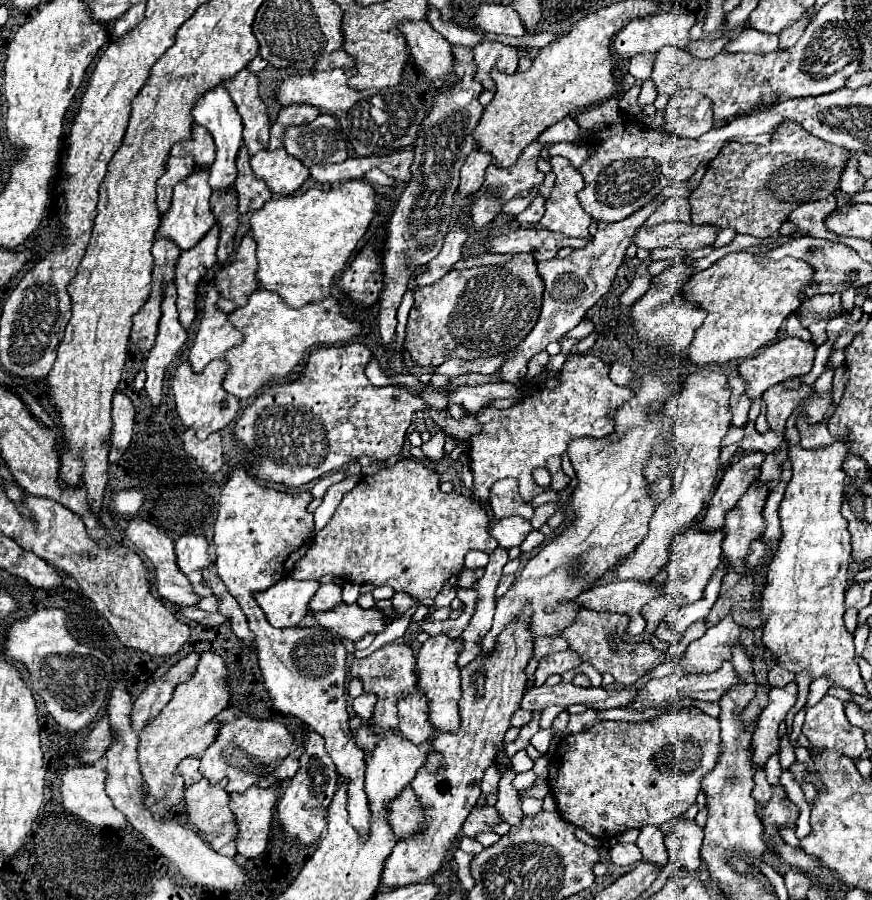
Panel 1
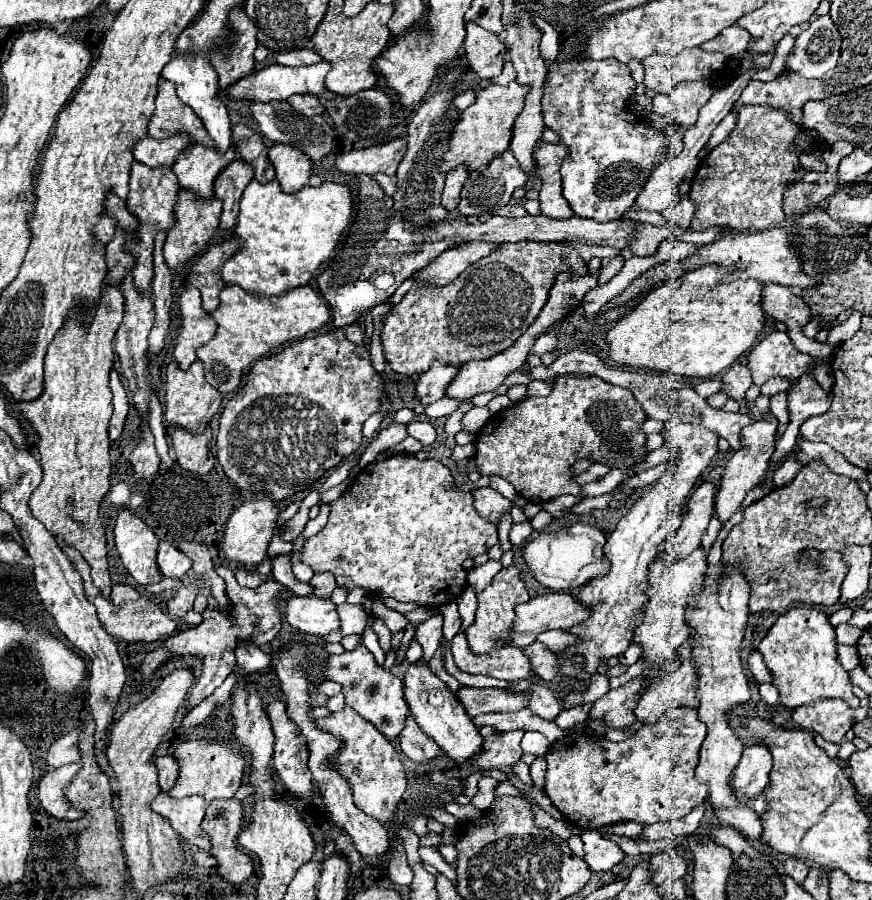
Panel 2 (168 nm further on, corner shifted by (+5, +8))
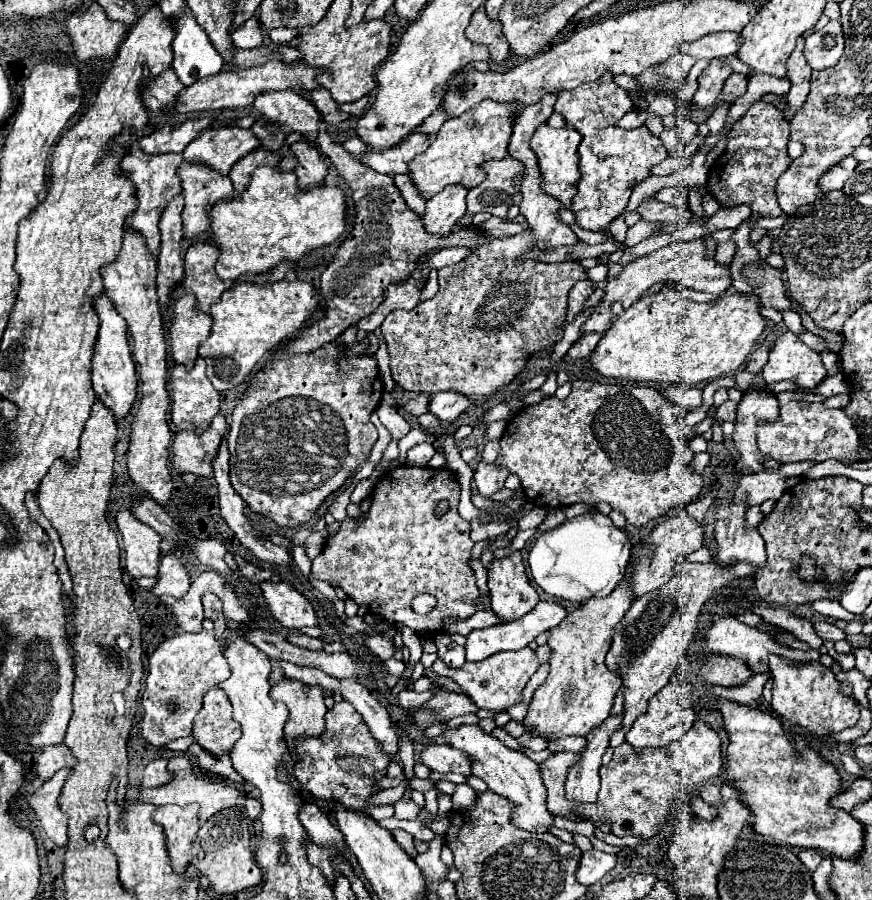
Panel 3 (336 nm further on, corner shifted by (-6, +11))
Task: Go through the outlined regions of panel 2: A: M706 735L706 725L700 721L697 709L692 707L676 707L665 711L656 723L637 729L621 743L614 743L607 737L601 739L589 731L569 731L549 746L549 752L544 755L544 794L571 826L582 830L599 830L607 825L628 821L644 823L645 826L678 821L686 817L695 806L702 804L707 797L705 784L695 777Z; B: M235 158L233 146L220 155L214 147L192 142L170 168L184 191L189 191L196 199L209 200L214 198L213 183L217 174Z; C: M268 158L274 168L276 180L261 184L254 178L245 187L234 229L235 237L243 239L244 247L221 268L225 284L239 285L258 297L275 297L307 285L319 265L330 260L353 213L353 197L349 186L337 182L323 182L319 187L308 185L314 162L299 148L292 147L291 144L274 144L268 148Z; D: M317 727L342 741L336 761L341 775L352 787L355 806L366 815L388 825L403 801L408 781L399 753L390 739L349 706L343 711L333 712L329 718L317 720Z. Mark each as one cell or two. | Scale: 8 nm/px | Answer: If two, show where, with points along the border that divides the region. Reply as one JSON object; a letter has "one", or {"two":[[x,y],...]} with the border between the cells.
{"A":"one","B":"one","C":{"two":[[276,179],[279,187],[284,192],[294,192],[305,184],[307,185]]},"D":"one"}

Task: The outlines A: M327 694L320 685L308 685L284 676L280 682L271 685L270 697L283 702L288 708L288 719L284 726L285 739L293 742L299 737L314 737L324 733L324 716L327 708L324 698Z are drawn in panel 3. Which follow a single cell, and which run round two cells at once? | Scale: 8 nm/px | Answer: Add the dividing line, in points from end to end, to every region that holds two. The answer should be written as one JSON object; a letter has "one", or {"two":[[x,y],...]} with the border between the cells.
{"A":"one"}

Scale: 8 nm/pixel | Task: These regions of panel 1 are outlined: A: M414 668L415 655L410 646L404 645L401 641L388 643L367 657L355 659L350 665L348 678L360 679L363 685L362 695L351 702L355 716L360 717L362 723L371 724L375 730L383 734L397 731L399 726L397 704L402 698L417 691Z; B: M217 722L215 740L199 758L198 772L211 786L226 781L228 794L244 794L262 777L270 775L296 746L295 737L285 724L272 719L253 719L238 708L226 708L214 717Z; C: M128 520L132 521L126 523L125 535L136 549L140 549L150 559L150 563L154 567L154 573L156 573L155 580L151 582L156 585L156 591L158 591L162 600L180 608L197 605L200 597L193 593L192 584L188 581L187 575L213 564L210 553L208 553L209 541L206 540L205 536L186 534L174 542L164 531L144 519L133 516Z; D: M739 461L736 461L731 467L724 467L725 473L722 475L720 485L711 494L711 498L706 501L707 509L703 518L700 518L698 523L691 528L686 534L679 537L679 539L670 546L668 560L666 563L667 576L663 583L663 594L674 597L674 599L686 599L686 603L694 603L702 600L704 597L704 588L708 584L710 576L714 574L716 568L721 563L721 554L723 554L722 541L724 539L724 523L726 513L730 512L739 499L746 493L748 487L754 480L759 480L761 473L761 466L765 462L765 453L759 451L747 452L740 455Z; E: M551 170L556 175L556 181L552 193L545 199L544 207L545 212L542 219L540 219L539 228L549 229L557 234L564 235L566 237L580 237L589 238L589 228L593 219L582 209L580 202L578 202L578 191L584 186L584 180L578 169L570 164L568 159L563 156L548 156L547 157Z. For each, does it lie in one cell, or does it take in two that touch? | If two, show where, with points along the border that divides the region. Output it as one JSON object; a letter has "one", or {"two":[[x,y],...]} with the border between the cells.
{"A":{"two":[[362,692],[371,692],[375,696],[375,703],[371,710],[369,722]]},"B":"one","C":{"two":[[175,542],[173,544],[174,561],[186,576]]},"D":{"two":[[697,524],[703,531],[722,530]]},"E":"one"}

